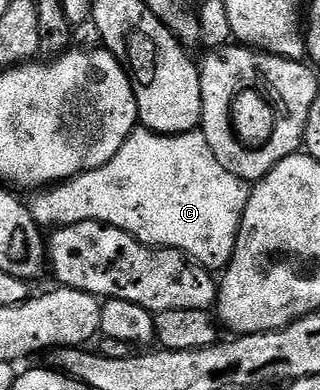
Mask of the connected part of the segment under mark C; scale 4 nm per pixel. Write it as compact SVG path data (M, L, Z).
M137 128L124 139L122 148L118 148L118 152L109 162L102 164L97 170L86 170L83 174L78 174L71 180L65 180L59 184L52 184L47 188L37 189L35 193L33 193L36 195L30 200L27 199L26 205L28 211L32 213L32 218L36 221L36 225L41 228L73 226L79 222L101 222L107 226L118 228L130 236L134 236L140 242L144 242L148 246L167 248L169 250L181 250L181 252L187 254L192 261L203 266L205 270L209 272L220 272L223 271L228 261L234 256L236 237L240 231L240 221L242 220L244 209L248 203L249 193L249 183L245 182L243 178L239 178L237 174L226 172L226 168L222 168L222 164L218 164L218 156L214 156L214 152L210 148L210 144L206 140L206 136L203 132L193 132L191 134L155 134L153 130Z

